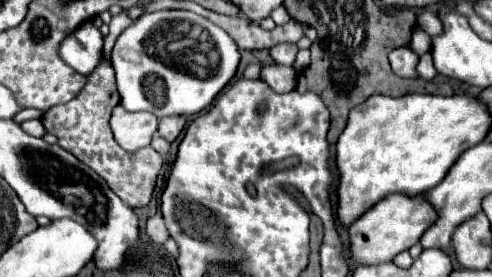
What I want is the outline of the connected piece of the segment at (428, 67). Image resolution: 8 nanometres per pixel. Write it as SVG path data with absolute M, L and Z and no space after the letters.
M423 53L421 59L419 59L419 65L417 65L417 73L423 77L423 79L433 79L435 77L435 67L433 67L433 59L431 59L431 53Z

